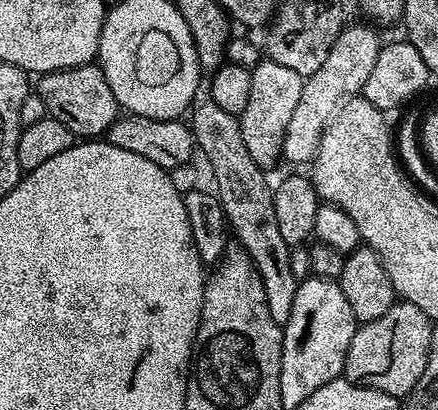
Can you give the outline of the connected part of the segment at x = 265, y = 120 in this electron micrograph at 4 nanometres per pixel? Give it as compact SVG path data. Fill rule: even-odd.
M262 60L251 69L251 96L247 99L247 107L239 114L243 144L251 151L251 159L262 167L270 167L282 158L281 144L291 114L299 103L299 95L303 95L305 78L296 74L290 67L275 61Z

